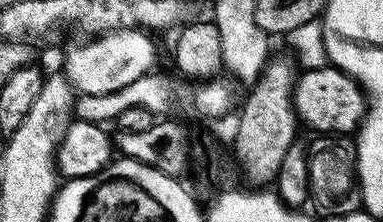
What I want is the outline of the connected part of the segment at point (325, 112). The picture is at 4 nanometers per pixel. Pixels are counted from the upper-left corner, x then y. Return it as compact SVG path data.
M335 66L309 68L299 73L292 90L292 107L301 125L309 124L316 134L352 134L366 115L366 97L359 84Z

